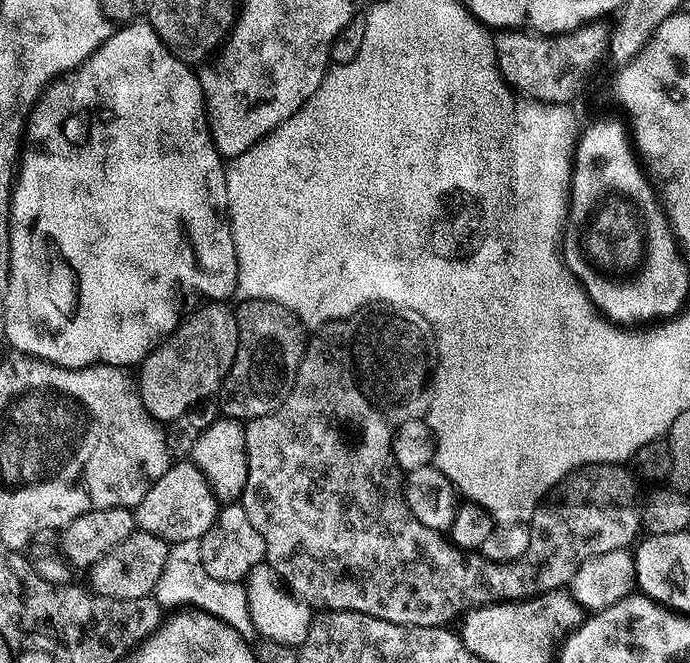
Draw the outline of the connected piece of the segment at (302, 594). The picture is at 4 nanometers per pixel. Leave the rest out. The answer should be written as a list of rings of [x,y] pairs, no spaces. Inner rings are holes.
[[[369,306],[367,308],[360,308],[354,314],[350,314],[346,318],[341,320],[332,320],[329,324],[322,325],[321,328],[315,329],[314,335],[316,336],[307,341],[304,345],[304,357],[302,362],[298,366],[296,371],[296,377],[292,383],[292,393],[282,402],[282,406],[278,406],[278,410],[274,410],[270,414],[266,414],[262,418],[254,418],[247,421],[243,425],[244,430],[244,450],[245,450],[245,480],[243,482],[243,488],[241,490],[239,503],[246,510],[246,515],[250,517],[250,523],[253,524],[254,530],[258,530],[258,534],[262,534],[262,542],[264,543],[264,559],[269,566],[280,575],[281,580],[284,581],[284,587],[296,597],[297,600],[308,605],[313,610],[323,610],[326,612],[361,612],[362,614],[370,614],[374,618],[382,618],[386,622],[394,622],[395,624],[409,624],[410,626],[422,626],[427,624],[429,626],[440,626],[452,616],[452,612],[457,614],[463,613],[465,610],[471,610],[473,608],[483,608],[485,604],[498,604],[501,602],[507,602],[510,600],[529,600],[532,596],[538,596],[541,592],[554,592],[563,589],[567,586],[574,576],[574,570],[578,570],[578,566],[582,566],[582,562],[586,562],[586,558],[591,556],[597,556],[598,554],[610,554],[610,550],[618,550],[619,548],[627,549],[629,545],[633,543],[641,535],[642,532],[642,508],[638,501],[641,499],[640,487],[642,487],[641,481],[638,479],[635,471],[631,467],[624,464],[588,464],[584,468],[579,468],[577,472],[572,472],[565,478],[561,484],[557,484],[543,500],[540,501],[540,505],[534,510],[530,521],[530,527],[528,533],[530,534],[530,546],[526,546],[526,554],[522,554],[520,560],[514,560],[511,564],[493,564],[492,561],[484,559],[478,554],[472,554],[468,560],[468,564],[464,564],[465,553],[461,549],[457,548],[454,544],[450,543],[447,539],[442,540],[440,538],[441,533],[434,528],[427,528],[422,526],[422,522],[418,522],[418,518],[414,518],[414,514],[410,514],[407,507],[405,507],[403,499],[398,495],[398,480],[392,477],[392,468],[394,469],[394,459],[392,456],[392,438],[397,428],[400,425],[406,423],[407,420],[413,419],[417,414],[427,413],[430,402],[432,401],[432,374],[436,370],[436,335],[432,333],[432,327],[430,322],[426,322],[426,318],[422,318],[422,314],[418,314],[418,310],[410,310],[409,308],[394,308],[391,306]],[[335,420],[341,420],[344,424],[353,424],[357,428],[356,436],[356,448],[335,448],[334,445],[328,444],[328,439],[332,436],[332,423]]]

